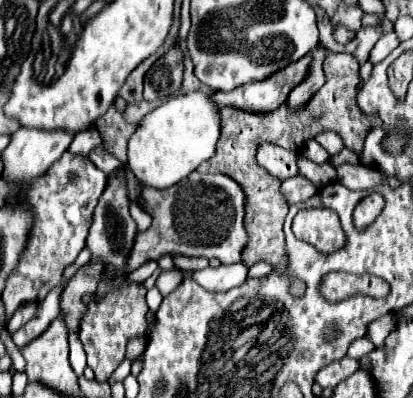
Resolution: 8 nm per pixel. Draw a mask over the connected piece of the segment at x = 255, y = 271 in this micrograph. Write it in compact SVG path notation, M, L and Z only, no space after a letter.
M260 259L258 263L249 268L248 275L254 278L266 277L272 271L272 267L264 262L264 259Z

